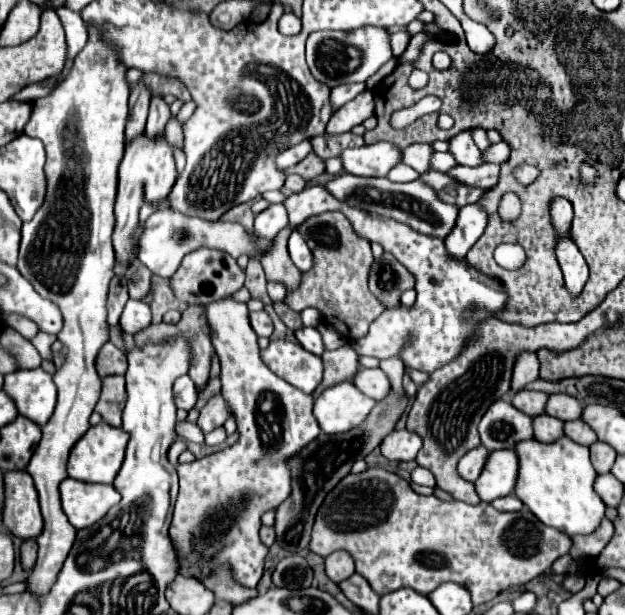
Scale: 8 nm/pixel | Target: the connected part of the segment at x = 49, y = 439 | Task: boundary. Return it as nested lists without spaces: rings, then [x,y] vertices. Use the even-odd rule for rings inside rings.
[[[88,28],[88,44],[76,56],[74,66],[66,80],[48,96],[34,102],[34,112],[30,122],[24,128],[24,134],[42,140],[46,148],[46,198],[38,208],[30,222],[22,224],[22,242],[18,256],[18,272],[34,286],[34,290],[52,302],[56,302],[64,316],[64,326],[58,332],[58,340],[66,344],[68,358],[66,364],[54,374],[54,384],[58,388],[58,404],[52,418],[42,426],[42,440],[34,450],[34,456],[28,464],[28,474],[34,480],[40,498],[40,510],[44,516],[44,530],[36,538],[38,542],[38,560],[34,570],[28,574],[26,584],[32,596],[44,596],[50,592],[62,564],[74,544],[76,528],[68,522],[66,514],[60,508],[58,486],[66,474],[66,460],[72,446],[80,436],[90,428],[88,418],[94,412],[94,406],[100,396],[100,376],[94,368],[94,358],[104,342],[108,342],[108,324],[106,324],[106,296],[108,284],[112,280],[114,266],[114,248],[112,248],[112,230],[114,230],[114,202],[116,202],[116,186],[118,186],[118,164],[124,154],[124,128],[128,118],[128,94],[130,86],[126,82],[126,64],[118,64],[118,56],[114,56],[114,48]]]

